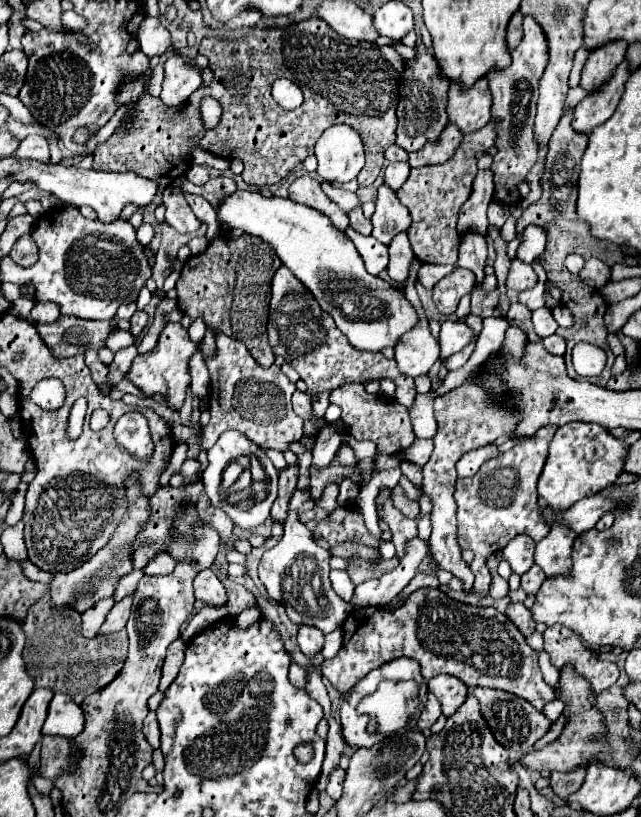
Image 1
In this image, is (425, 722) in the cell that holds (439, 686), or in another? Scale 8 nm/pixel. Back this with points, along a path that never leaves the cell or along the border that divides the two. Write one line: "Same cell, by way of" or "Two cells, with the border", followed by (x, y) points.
Two cells, with the border (429, 693), (432, 693), (435, 696), (435, 699), (439, 700), (443, 714)

